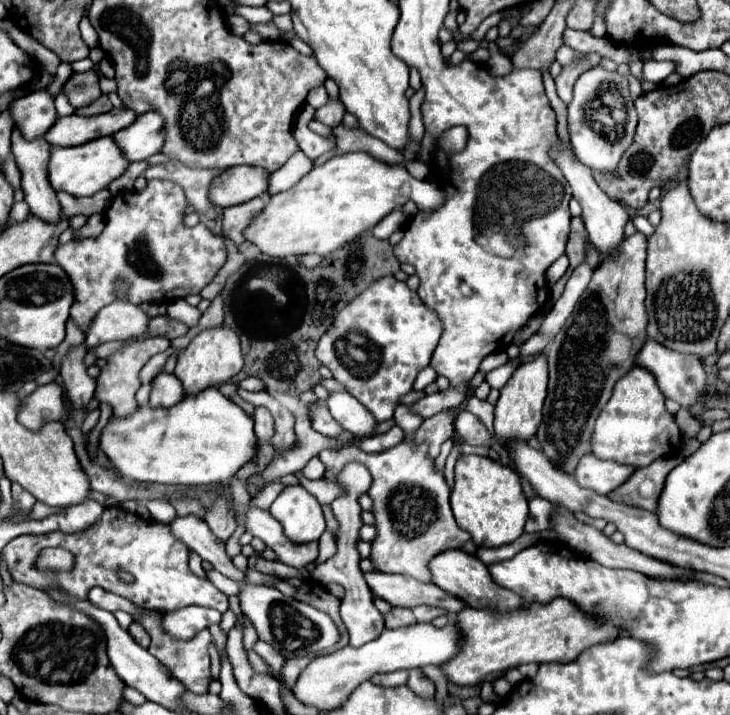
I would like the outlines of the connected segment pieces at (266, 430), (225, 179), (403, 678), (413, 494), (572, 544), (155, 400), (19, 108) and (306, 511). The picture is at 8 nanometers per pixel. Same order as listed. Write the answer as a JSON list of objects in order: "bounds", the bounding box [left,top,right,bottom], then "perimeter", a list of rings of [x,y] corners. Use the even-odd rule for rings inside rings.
[{"bounds":[254,407,274,443],"perimeter":[[[256,407],[254,409],[254,429],[256,429],[256,435],[260,437],[262,443],[270,441],[270,437],[274,435],[272,413],[266,407]]]},{"bounds":[210,167,270,207],"perimeter":[[[230,167],[222,171],[210,187],[210,201],[218,207],[232,207],[264,195],[270,173],[262,167]]]},{"bounds":[370,671,408,687],"perimeter":[[[394,671],[394,673],[374,675],[370,681],[372,681],[374,685],[382,685],[382,687],[400,687],[400,685],[406,685],[406,681],[408,681],[408,671]]]},{"bounds":[320,441,476,581],"perimeter":[[[402,441],[400,445],[382,451],[382,453],[364,453],[358,447],[342,447],[340,451],[320,451],[320,461],[326,465],[326,475],[328,479],[338,477],[338,473],[348,465],[348,463],[362,463],[368,467],[372,475],[372,487],[368,489],[368,495],[372,499],[372,515],[374,515],[374,527],[376,527],[376,537],[372,541],[372,553],[370,561],[378,567],[380,573],[400,573],[400,575],[412,575],[414,579],[420,581],[430,581],[430,571],[426,571],[426,563],[430,557],[442,553],[442,549],[464,549],[466,553],[476,553],[476,545],[464,529],[456,525],[456,519],[450,509],[450,487],[446,483],[446,477],[442,471],[436,469],[434,459],[428,457],[428,451],[424,445],[410,445]],[[426,465],[434,465],[434,469],[424,469]]]},{"bounds":[550,505,692,579],"perimeter":[[[554,505],[550,529],[556,531],[558,539],[560,539],[564,545],[568,545],[572,551],[578,551],[580,555],[590,557],[590,559],[594,559],[594,561],[598,561],[598,563],[602,563],[602,565],[606,565],[606,567],[632,569],[632,571],[638,571],[638,573],[642,573],[642,575],[646,575],[646,577],[668,577],[668,579],[680,577],[680,575],[690,575],[690,573],[692,573],[692,571],[688,571],[688,569],[678,569],[678,567],[672,567],[672,565],[668,565],[668,563],[664,563],[664,561],[652,559],[652,557],[648,557],[648,555],[642,555],[640,551],[630,549],[628,545],[616,545],[616,543],[614,543],[610,537],[606,537],[602,531],[598,531],[598,529],[592,527],[592,525],[586,525],[586,523],[578,521],[572,511],[568,511],[566,507],[560,507],[560,505]]]},{"bounds":[150,373,184,409],"perimeter":[[[160,373],[154,381],[152,381],[152,393],[150,393],[150,407],[158,409],[158,407],[172,407],[176,403],[180,403],[184,399],[184,389],[182,383],[178,381],[176,375],[168,375],[168,373]]]},{"bounds":[10,89,58,139],"perimeter":[[[46,89],[28,93],[26,97],[14,101],[10,109],[12,109],[16,127],[22,129],[22,135],[26,139],[44,135],[58,119],[56,107],[54,107],[54,97]]]},{"bounds":[270,485,326,545],"perimeter":[[[302,485],[286,487],[270,505],[270,513],[282,523],[286,537],[298,545],[318,541],[326,529],[320,503]]]}]

